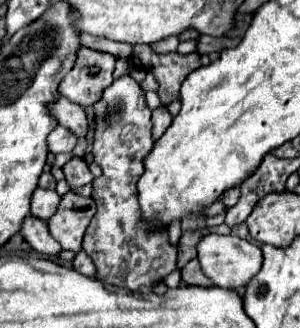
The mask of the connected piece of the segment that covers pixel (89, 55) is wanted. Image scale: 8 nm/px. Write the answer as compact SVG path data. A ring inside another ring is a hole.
M82 47L72 71L60 83L60 95L82 107L94 105L102 91L114 81L114 63L116 59L110 53Z

